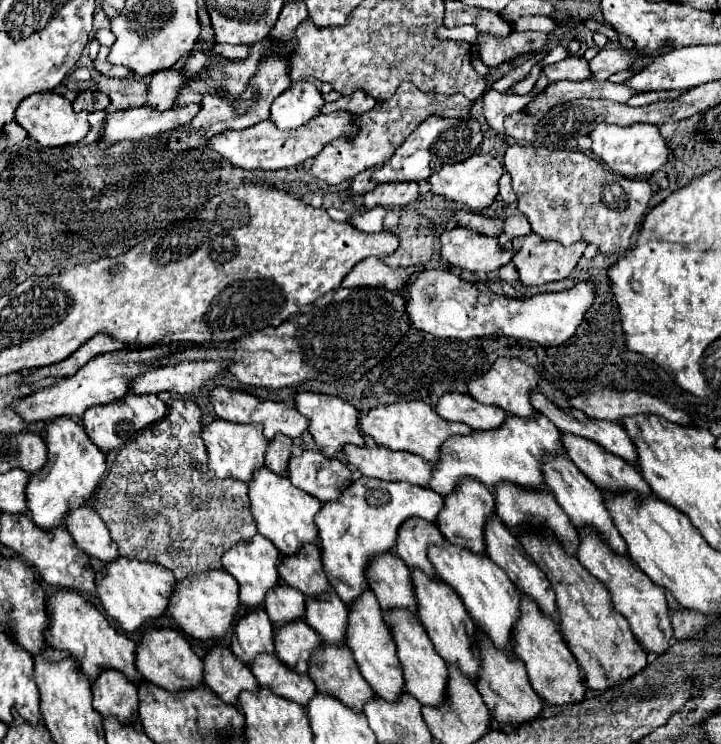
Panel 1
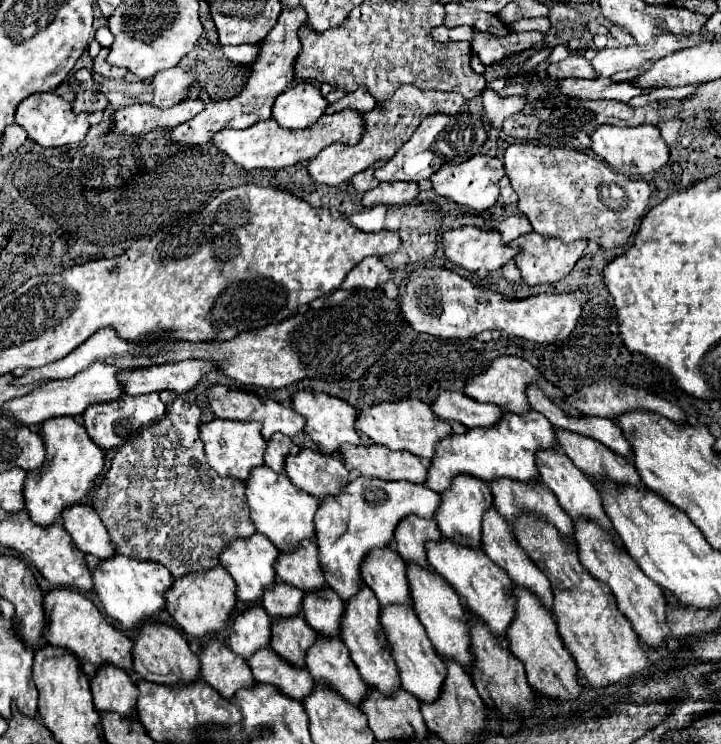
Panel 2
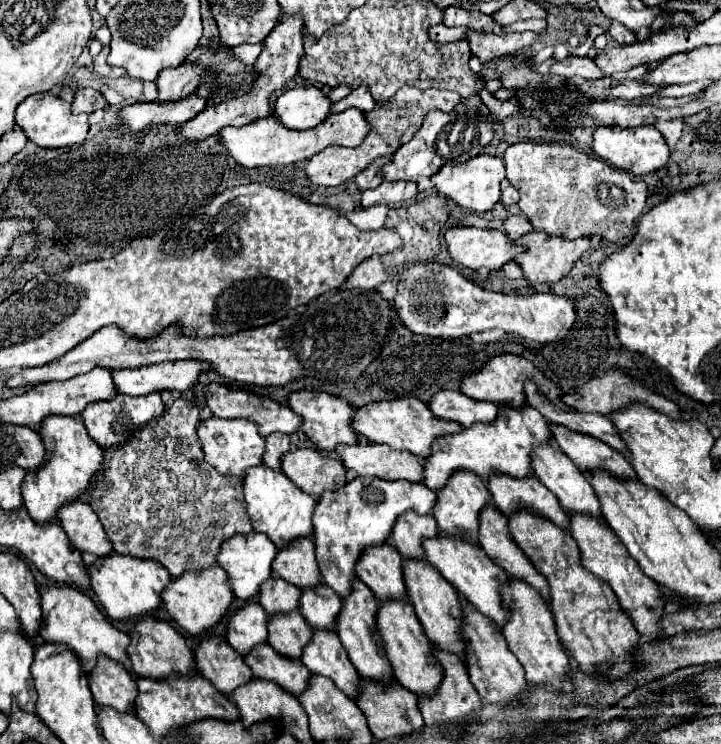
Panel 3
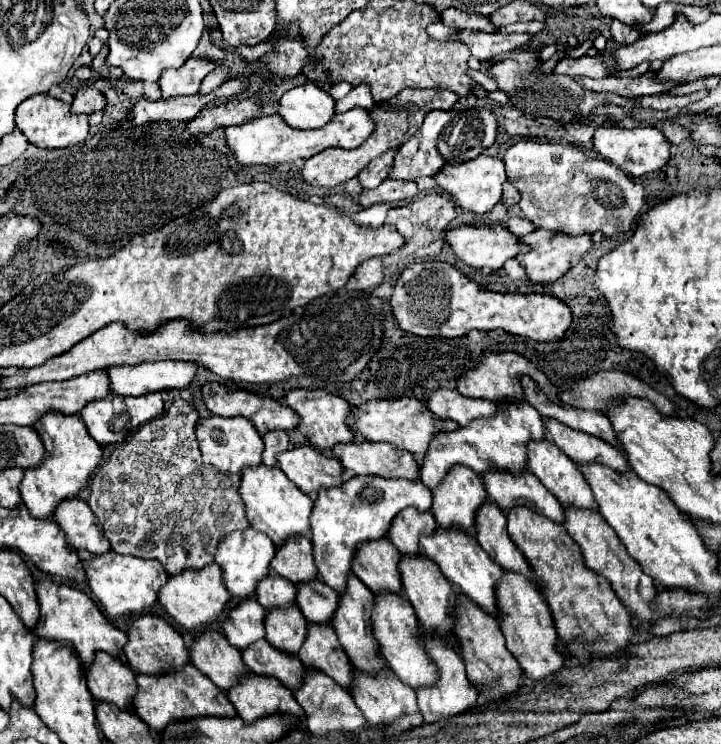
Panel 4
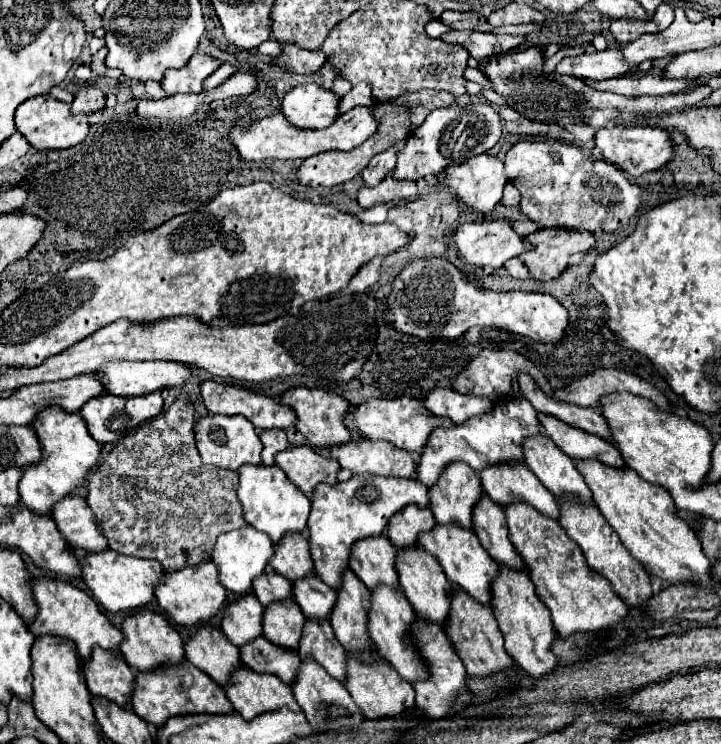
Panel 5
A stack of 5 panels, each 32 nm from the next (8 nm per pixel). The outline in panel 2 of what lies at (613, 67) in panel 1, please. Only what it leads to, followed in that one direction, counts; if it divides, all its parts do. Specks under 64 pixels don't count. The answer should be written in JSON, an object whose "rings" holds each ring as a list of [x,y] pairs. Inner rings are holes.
{"rings":[[[662,36],[654,46],[608,46],[594,56],[592,66],[596,68],[596,72],[600,72],[598,78],[610,78],[614,72],[644,66],[646,62],[654,62],[674,50],[694,46],[700,40],[702,38],[694,36],[688,42],[678,42],[674,36]]]}

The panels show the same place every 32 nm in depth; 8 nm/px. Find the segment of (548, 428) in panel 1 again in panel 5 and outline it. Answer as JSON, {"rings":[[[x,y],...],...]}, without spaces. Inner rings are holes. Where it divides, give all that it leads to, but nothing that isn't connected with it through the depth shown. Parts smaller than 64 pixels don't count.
{"rings":[[[504,398],[494,404],[494,410],[484,416],[470,418],[466,424],[456,428],[438,428],[430,434],[428,446],[418,462],[418,480],[428,488],[436,484],[444,468],[452,462],[464,462],[474,470],[484,470],[498,464],[522,464],[524,462],[524,440],[540,436],[538,412],[524,398]]]}

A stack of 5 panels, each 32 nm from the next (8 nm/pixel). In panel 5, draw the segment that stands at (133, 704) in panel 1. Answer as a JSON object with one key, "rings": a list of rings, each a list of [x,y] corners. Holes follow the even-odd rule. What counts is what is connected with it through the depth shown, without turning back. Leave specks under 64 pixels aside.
{"rings":[[[102,648],[92,650],[92,658],[88,664],[84,664],[84,676],[86,684],[92,696],[106,698],[120,708],[128,708],[134,692],[134,674],[130,666],[120,658],[112,666],[110,660],[114,660],[112,652],[106,652]]]}

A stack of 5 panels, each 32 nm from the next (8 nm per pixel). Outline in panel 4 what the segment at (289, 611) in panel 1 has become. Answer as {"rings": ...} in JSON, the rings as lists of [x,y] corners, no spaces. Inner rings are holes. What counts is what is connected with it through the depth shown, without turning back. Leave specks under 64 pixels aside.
{"rings":[[[280,576],[264,578],[256,588],[256,596],[266,610],[296,606],[296,586]]]}

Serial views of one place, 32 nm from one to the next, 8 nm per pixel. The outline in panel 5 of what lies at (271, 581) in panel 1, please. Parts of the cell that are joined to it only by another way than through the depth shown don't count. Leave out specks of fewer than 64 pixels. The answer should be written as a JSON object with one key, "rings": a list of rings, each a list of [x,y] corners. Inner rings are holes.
{"rings":[[[244,526],[240,530],[226,532],[218,538],[214,552],[212,552],[212,562],[220,570],[222,586],[236,596],[244,596],[244,594],[252,592],[254,580],[264,574],[264,570],[272,558],[272,552],[274,552],[274,544],[272,544],[272,540],[268,540],[268,536],[264,536],[264,532],[258,532],[252,526]]]}

